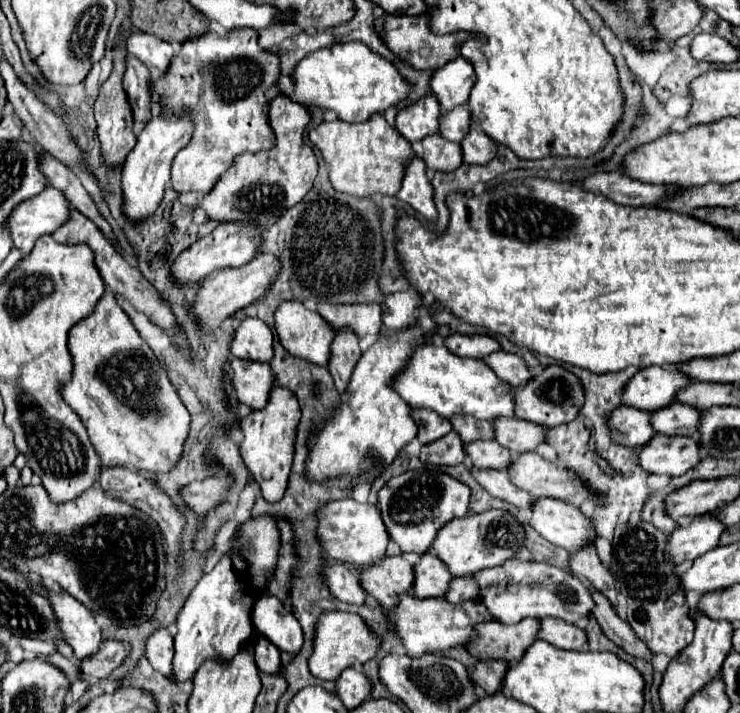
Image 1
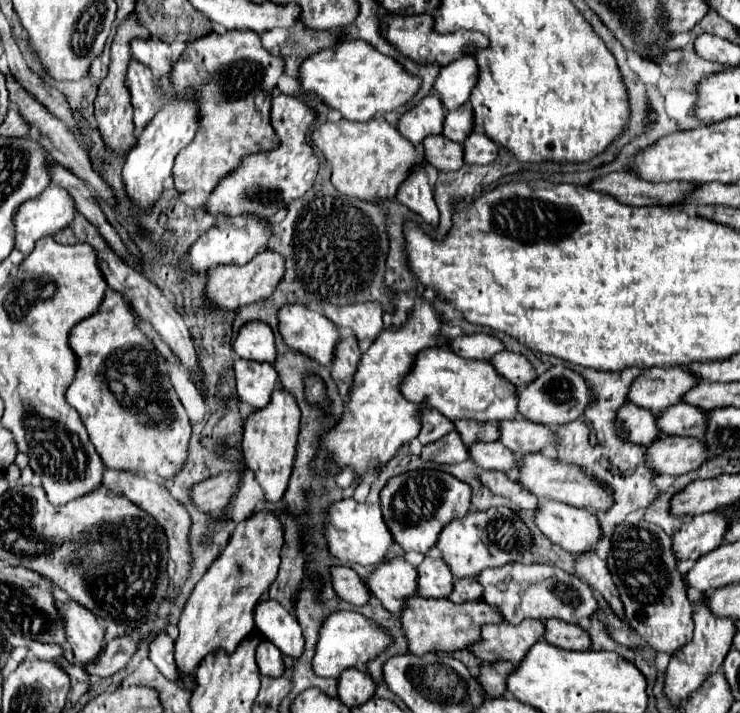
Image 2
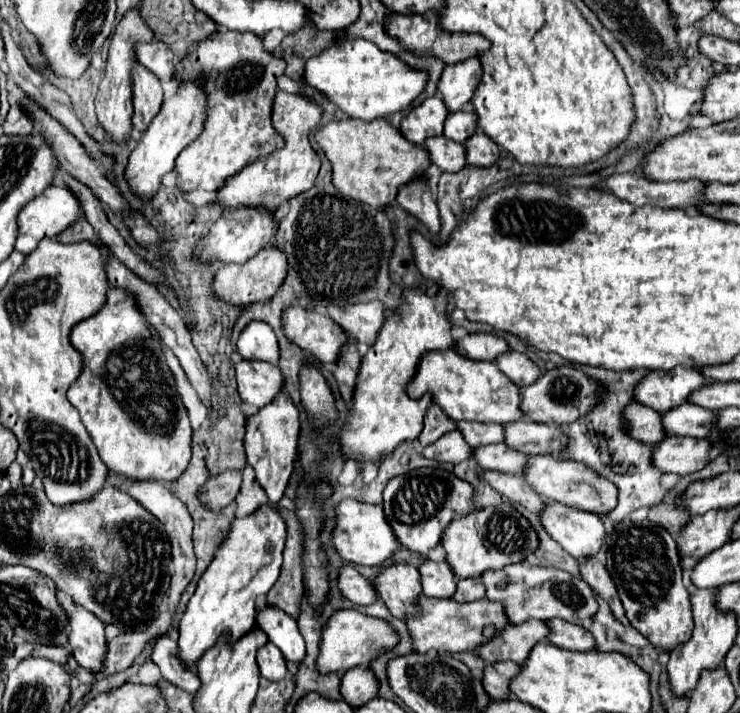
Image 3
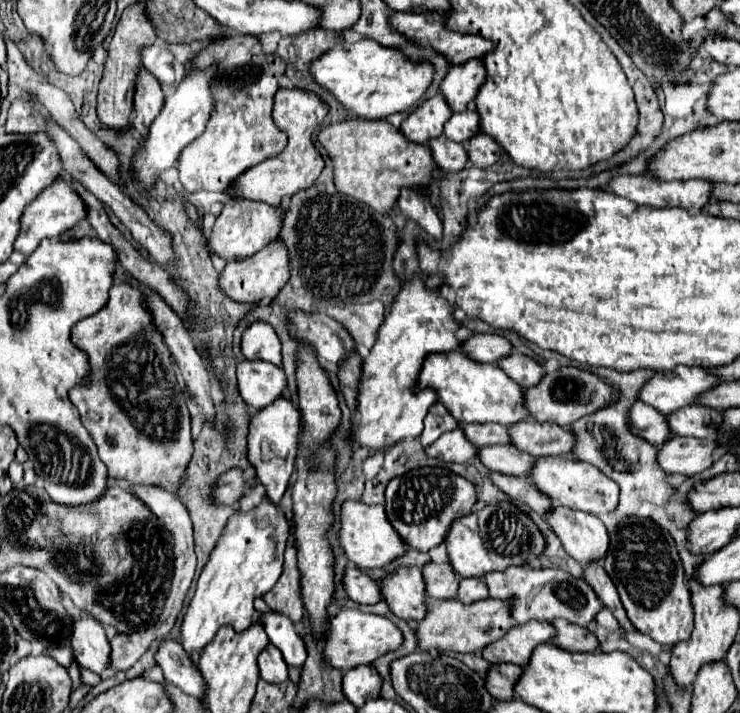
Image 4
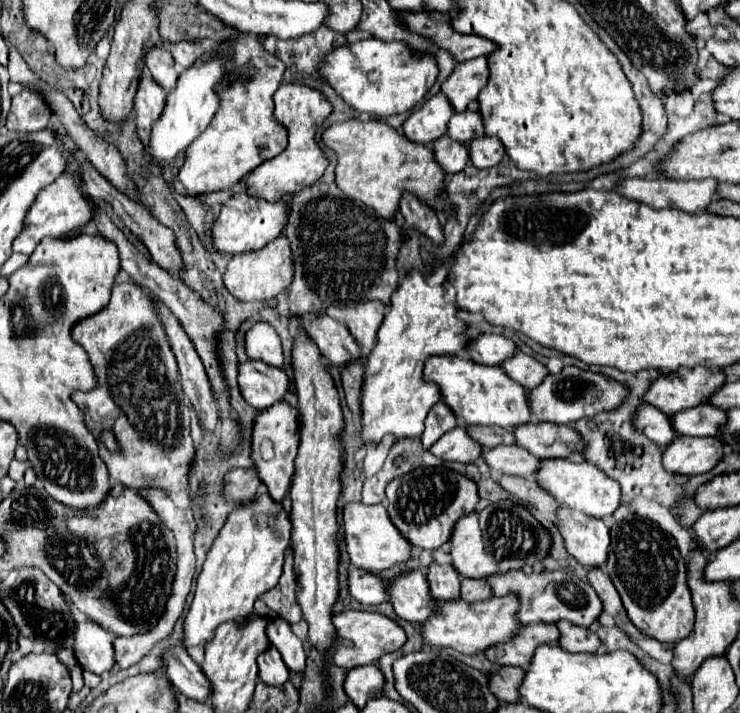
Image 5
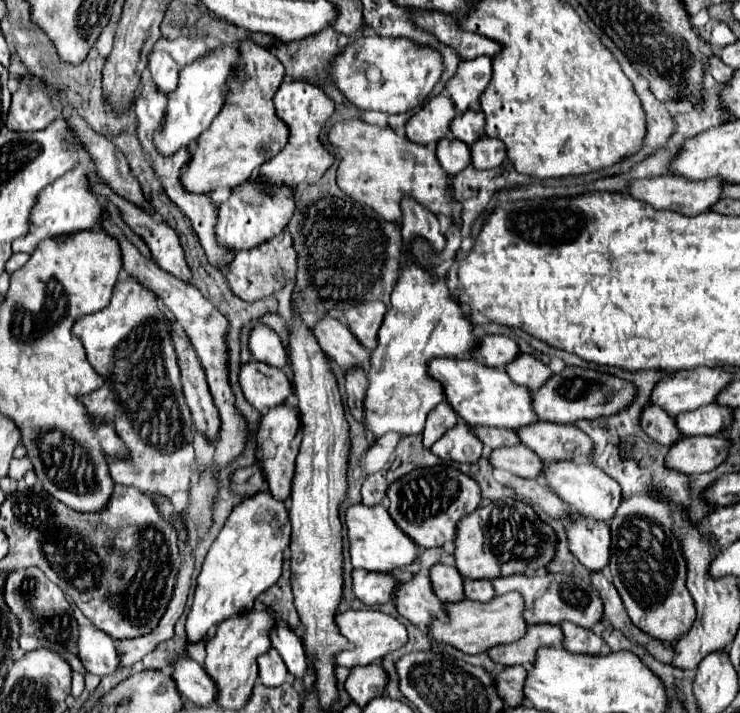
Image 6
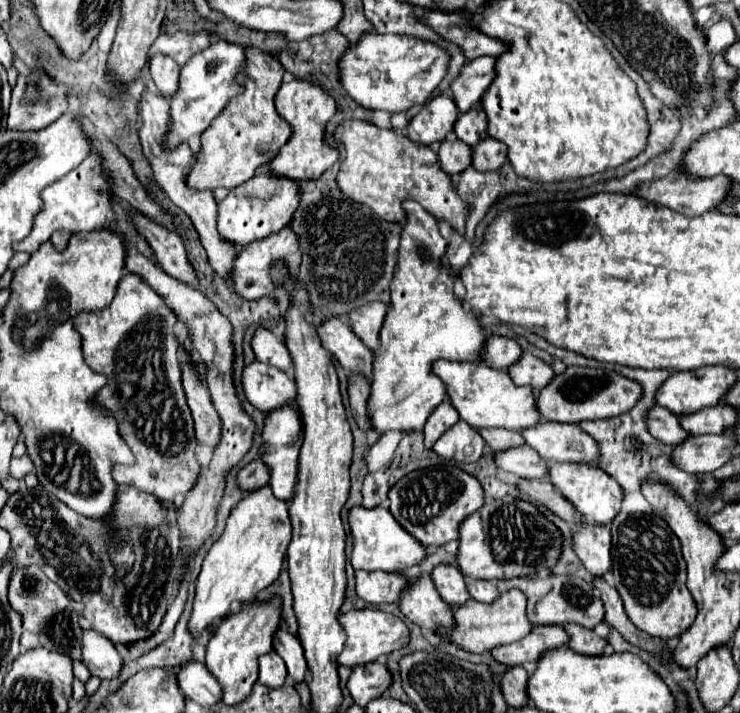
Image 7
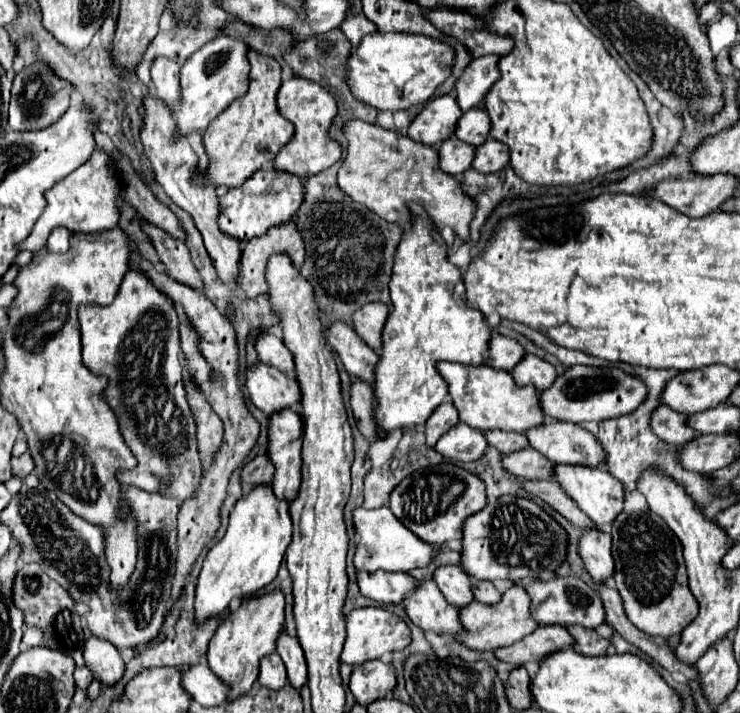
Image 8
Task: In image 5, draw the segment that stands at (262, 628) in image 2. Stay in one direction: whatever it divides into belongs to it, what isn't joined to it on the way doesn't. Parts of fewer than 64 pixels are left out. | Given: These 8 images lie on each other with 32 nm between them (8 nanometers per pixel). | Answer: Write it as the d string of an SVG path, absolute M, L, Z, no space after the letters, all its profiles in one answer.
M270 618L268 626L268 638L274 648L282 654L286 666L290 672L302 674L306 668L306 646L304 642L292 632L290 624L282 618Z

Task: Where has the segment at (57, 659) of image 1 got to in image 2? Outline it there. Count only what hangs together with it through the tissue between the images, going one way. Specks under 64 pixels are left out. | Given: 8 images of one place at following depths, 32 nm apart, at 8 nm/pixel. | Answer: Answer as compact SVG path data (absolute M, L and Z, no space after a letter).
M64 657L58 658L58 660L54 660L54 662L62 666L62 668L66 670L66 672L69 674L71 678L76 679L80 682L88 681L89 677L84 667L80 664L71 665Z

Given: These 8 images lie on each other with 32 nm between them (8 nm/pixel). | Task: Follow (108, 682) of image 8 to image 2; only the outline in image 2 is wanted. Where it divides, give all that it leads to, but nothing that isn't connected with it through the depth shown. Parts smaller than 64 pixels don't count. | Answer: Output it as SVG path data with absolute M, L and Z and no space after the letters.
M72 600L68 604L58 602L62 618L66 622L66 638L72 646L76 662L82 666L96 664L104 650L104 626L102 622L84 606L76 606Z

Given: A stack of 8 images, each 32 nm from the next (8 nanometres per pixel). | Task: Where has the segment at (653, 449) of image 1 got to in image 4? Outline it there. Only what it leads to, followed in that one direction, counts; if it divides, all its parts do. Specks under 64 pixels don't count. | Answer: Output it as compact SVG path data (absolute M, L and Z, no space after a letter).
M670 438L658 452L658 462L668 474L700 474L714 464L714 450L718 448L716 440L706 438Z

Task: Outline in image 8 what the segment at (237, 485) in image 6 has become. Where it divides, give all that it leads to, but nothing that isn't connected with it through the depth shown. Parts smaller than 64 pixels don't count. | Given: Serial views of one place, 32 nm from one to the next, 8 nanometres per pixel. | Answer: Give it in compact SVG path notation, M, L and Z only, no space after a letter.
M268 452L258 454L252 462L248 462L242 468L242 484L248 488L258 486L258 484L268 484L272 482L272 478L274 478L274 464Z

